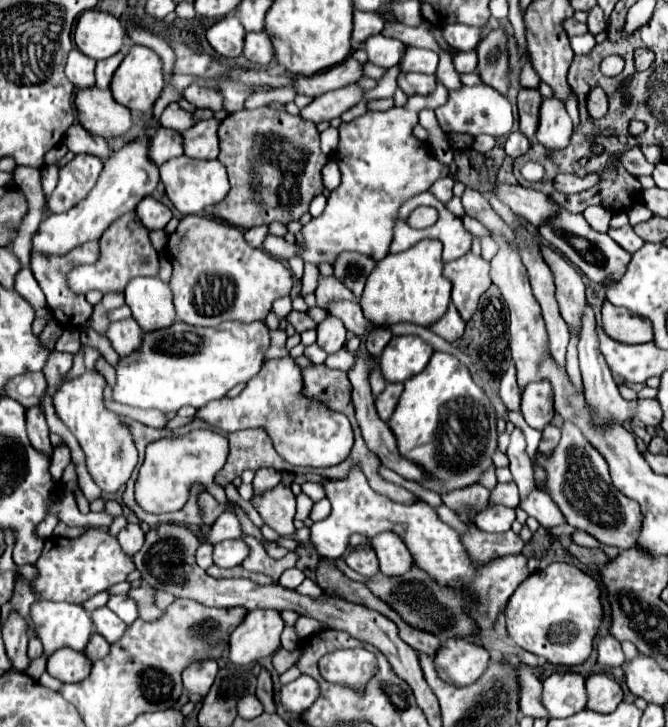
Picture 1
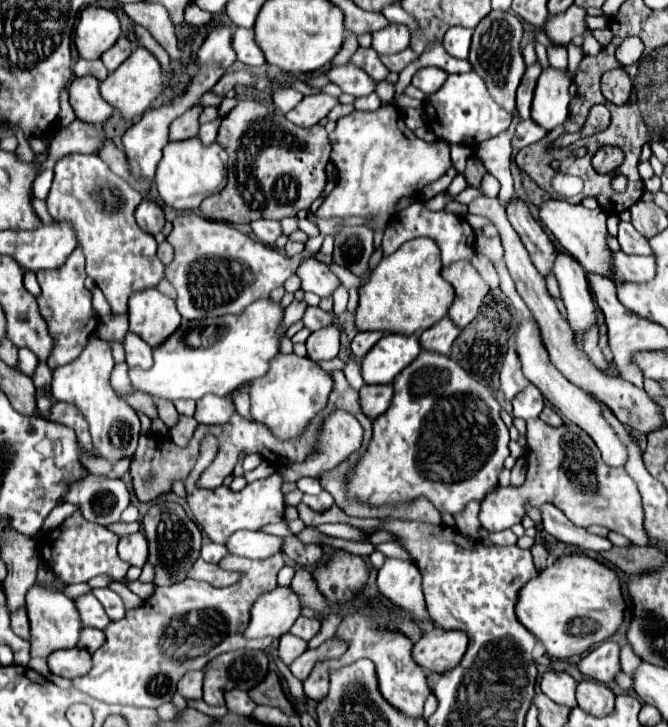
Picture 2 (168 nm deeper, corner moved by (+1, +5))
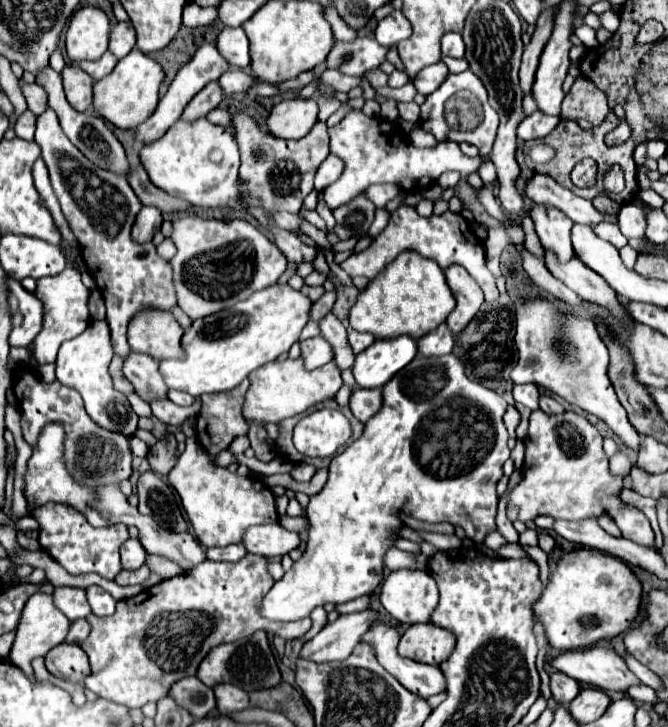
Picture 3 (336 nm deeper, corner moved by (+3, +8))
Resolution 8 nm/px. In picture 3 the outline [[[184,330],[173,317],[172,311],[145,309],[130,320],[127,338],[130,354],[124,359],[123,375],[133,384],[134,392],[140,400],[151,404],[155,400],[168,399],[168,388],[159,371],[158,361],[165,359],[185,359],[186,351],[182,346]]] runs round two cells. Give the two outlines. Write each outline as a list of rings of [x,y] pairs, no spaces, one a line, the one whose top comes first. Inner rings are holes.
[[[145,309],[130,320],[127,338],[131,351],[148,354],[155,361],[185,359],[186,351],[182,346],[183,333],[184,330],[178,324],[177,319],[173,317],[172,311]]]
[[[130,351],[124,359],[122,372],[133,384],[134,392],[140,400],[151,404],[155,400],[168,399],[170,388],[159,371],[159,363],[148,354]]]

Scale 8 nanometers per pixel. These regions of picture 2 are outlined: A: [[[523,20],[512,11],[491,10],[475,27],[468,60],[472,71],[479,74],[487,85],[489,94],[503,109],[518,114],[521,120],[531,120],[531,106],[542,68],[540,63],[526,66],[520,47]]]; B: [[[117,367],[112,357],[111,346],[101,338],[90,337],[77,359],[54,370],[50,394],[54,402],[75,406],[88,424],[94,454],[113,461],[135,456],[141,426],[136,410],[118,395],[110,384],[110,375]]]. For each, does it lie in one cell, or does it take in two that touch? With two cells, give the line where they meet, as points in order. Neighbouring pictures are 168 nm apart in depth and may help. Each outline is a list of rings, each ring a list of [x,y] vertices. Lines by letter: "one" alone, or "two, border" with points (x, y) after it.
A: two, border (526, 66), (515, 91), (515, 112)
B: one

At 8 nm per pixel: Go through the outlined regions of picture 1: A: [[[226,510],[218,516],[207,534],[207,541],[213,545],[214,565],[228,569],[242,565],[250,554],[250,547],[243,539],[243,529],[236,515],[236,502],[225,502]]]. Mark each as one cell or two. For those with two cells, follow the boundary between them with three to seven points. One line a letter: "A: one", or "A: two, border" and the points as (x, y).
A: two, border (242, 537), (229, 538), (213, 545)

